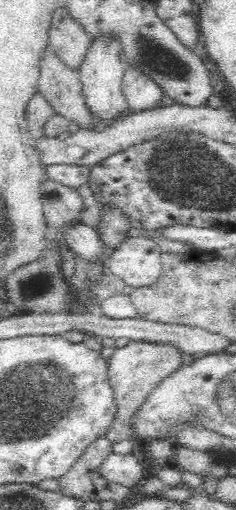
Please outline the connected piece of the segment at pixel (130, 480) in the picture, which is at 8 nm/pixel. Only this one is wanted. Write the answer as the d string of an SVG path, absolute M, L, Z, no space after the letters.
M113 453L102 462L100 473L108 481L131 488L136 487L144 477L144 467L132 453Z

